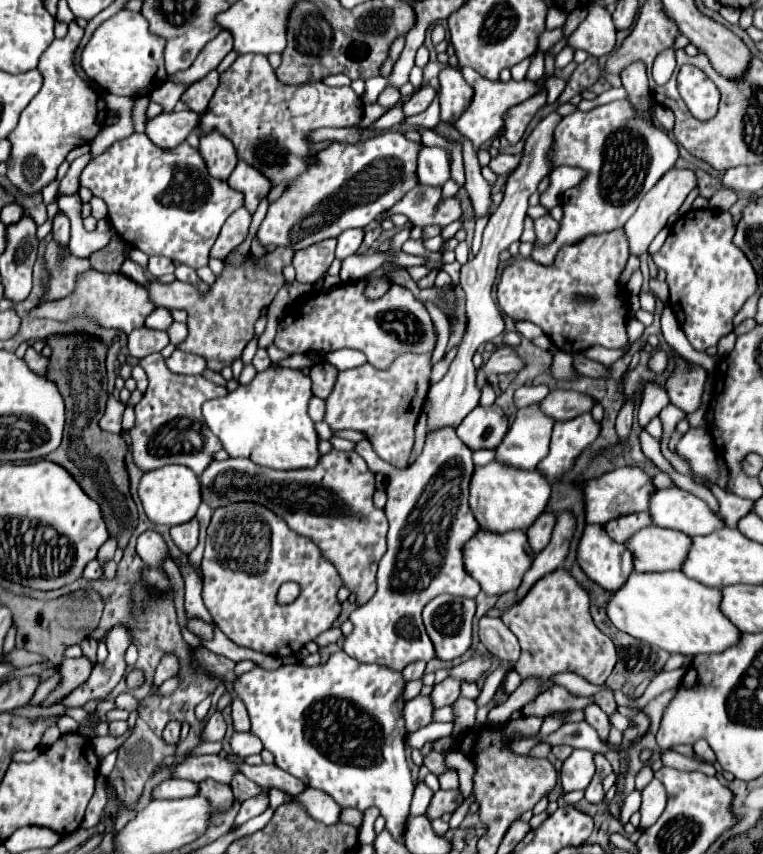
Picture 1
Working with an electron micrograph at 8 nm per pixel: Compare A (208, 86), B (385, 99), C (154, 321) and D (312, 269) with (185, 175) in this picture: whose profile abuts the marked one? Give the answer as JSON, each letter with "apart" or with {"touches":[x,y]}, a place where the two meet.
{"A":"apart","B":"apart","C":"apart","D":"apart"}

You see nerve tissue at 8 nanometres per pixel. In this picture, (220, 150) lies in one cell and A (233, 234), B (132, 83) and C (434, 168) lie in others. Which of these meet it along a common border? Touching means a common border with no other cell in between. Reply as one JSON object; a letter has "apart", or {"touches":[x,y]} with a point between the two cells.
{"A":"apart","B":"apart","C":"apart"}

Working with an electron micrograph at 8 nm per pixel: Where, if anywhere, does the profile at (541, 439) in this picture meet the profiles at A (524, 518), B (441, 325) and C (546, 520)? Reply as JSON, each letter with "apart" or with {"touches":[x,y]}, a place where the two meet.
{"A":{"touches":[514,465]},"B":"apart","C":"apart"}

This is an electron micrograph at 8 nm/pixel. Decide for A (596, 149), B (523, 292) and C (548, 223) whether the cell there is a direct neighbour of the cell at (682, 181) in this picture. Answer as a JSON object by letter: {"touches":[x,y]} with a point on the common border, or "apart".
{"A":{"touches":[647,191]},"B":{"touches":[627,240]},"C":"apart"}

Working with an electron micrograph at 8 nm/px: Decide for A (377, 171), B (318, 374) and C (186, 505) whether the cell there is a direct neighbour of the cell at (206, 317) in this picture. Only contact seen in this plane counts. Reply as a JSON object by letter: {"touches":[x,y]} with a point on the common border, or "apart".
{"A":{"touches":[282,245]},"B":"apart","C":"apart"}

